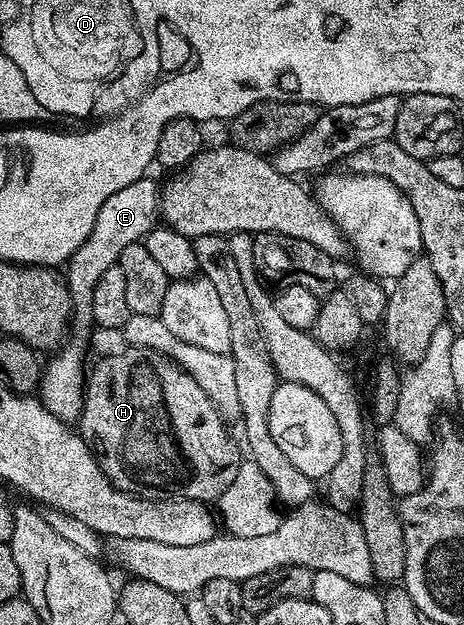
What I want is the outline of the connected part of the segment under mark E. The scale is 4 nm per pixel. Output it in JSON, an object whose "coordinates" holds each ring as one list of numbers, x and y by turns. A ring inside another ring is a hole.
{"coordinates":[[144,176,138,178,133,184,121,188,121,192,113,192,113,196,109,196,109,200,101,204,101,212,97,212,97,220,93,220,93,232,89,232,81,248,77,248,77,252,71,255,65,266,65,281,67,291,71,294,74,325,79,325,83,330,92,329,93,288,97,286,101,272,105,272,105,268,116,265,121,252,129,244,142,243,147,233,155,229,159,214,160,193,160,183,155,183,151,176]]}

